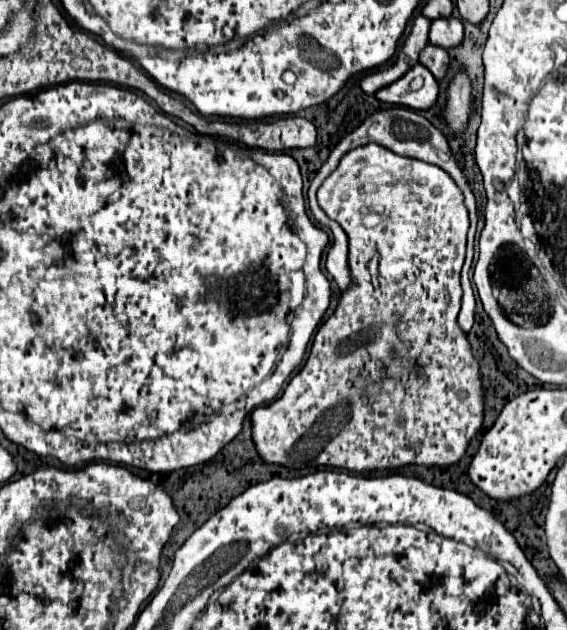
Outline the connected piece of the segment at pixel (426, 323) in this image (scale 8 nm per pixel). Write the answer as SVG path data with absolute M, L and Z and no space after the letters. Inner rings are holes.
M372 143L356 147L342 157L338 169L318 189L318 203L348 235L350 285L342 291L332 317L318 329L308 361L300 373L290 379L280 397L252 411L252 441L256 453L262 461L288 469L302 469L304 463L306 467L342 467L354 473L404 465L448 467L458 463L484 419L479 364L472 355L466 333L458 325L462 299L460 269L464 265L468 233L468 209L462 191L444 169L418 159L400 157ZM402 357L408 357L422 373L410 377L410 369L404 375L400 367ZM378 359L386 361L388 375L382 381L372 379L364 391L366 397L362 397L354 391L354 375L360 375L364 367L370 375L378 375Z

